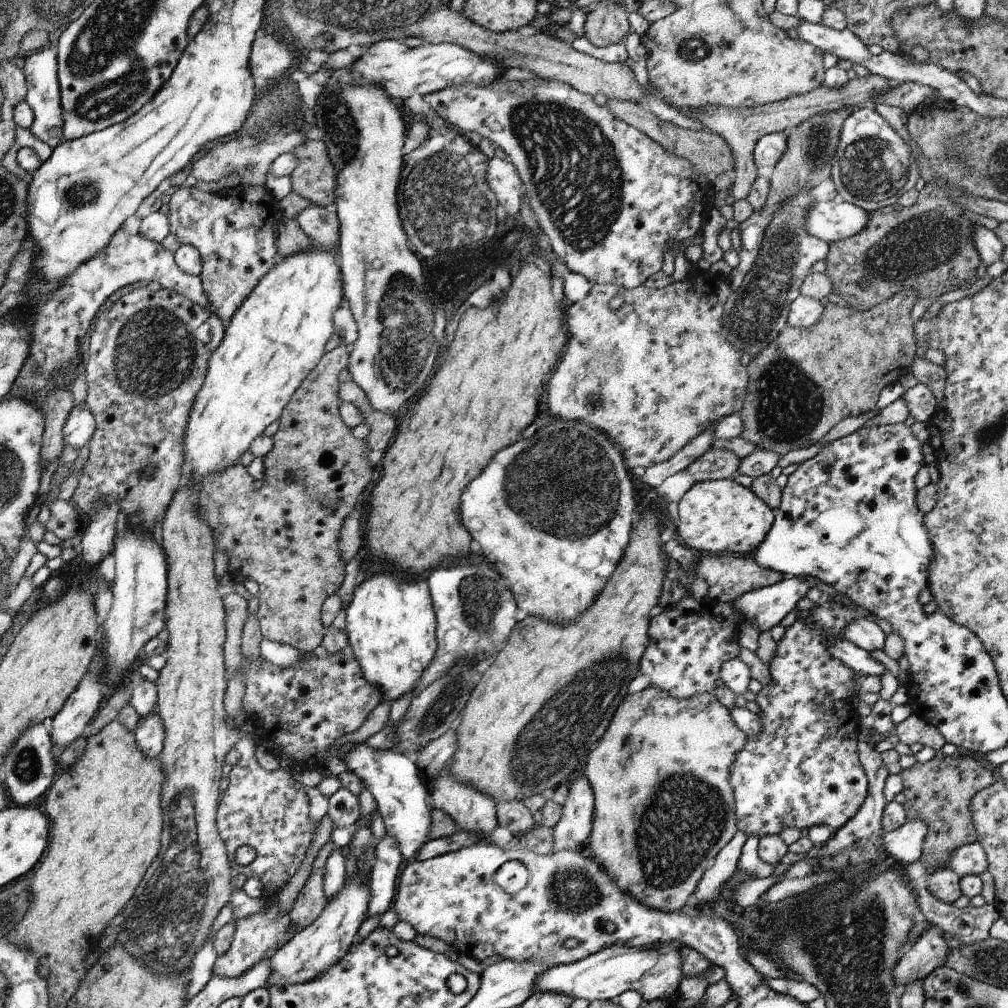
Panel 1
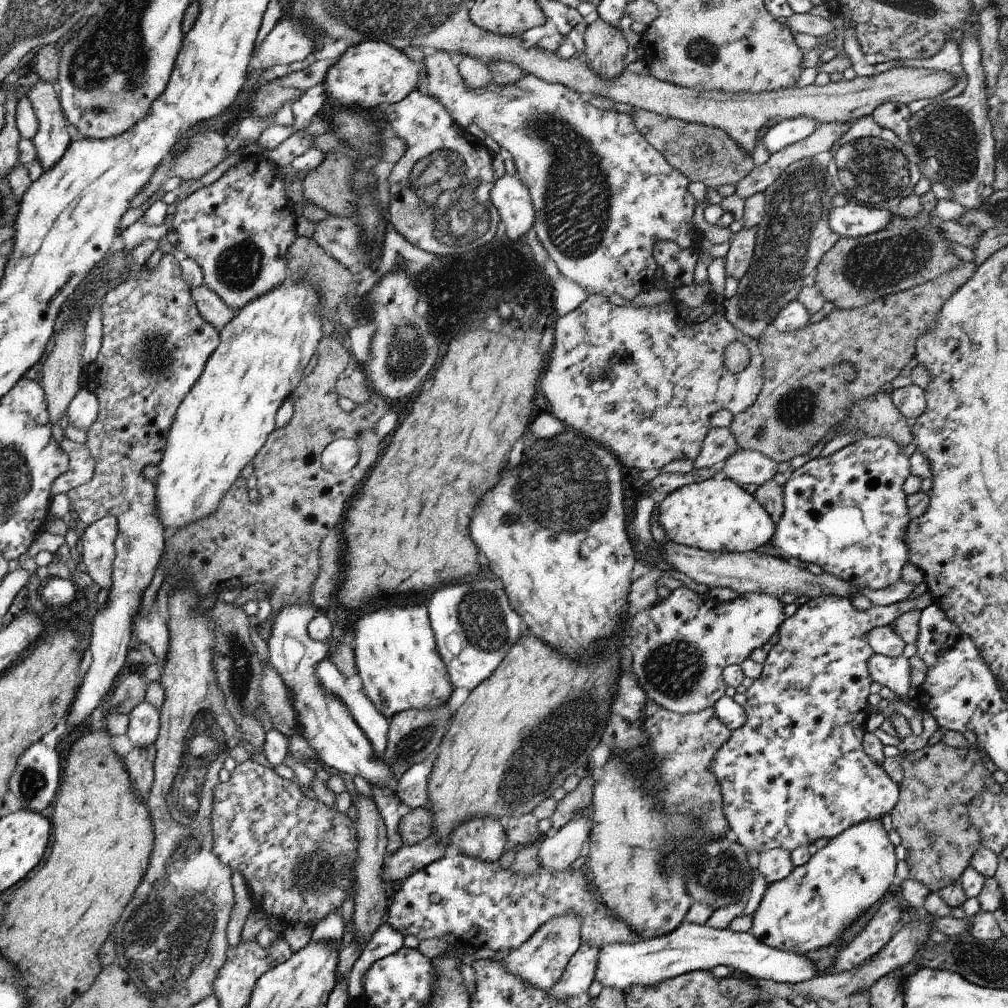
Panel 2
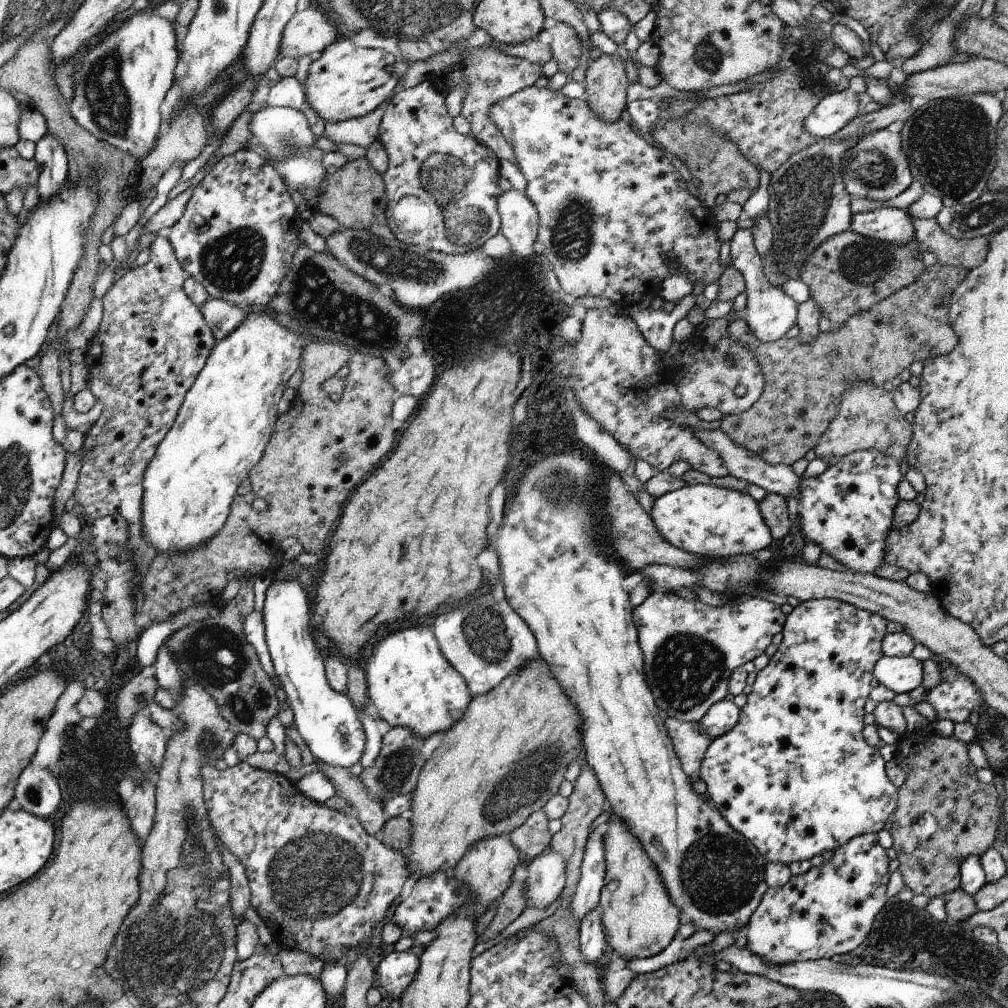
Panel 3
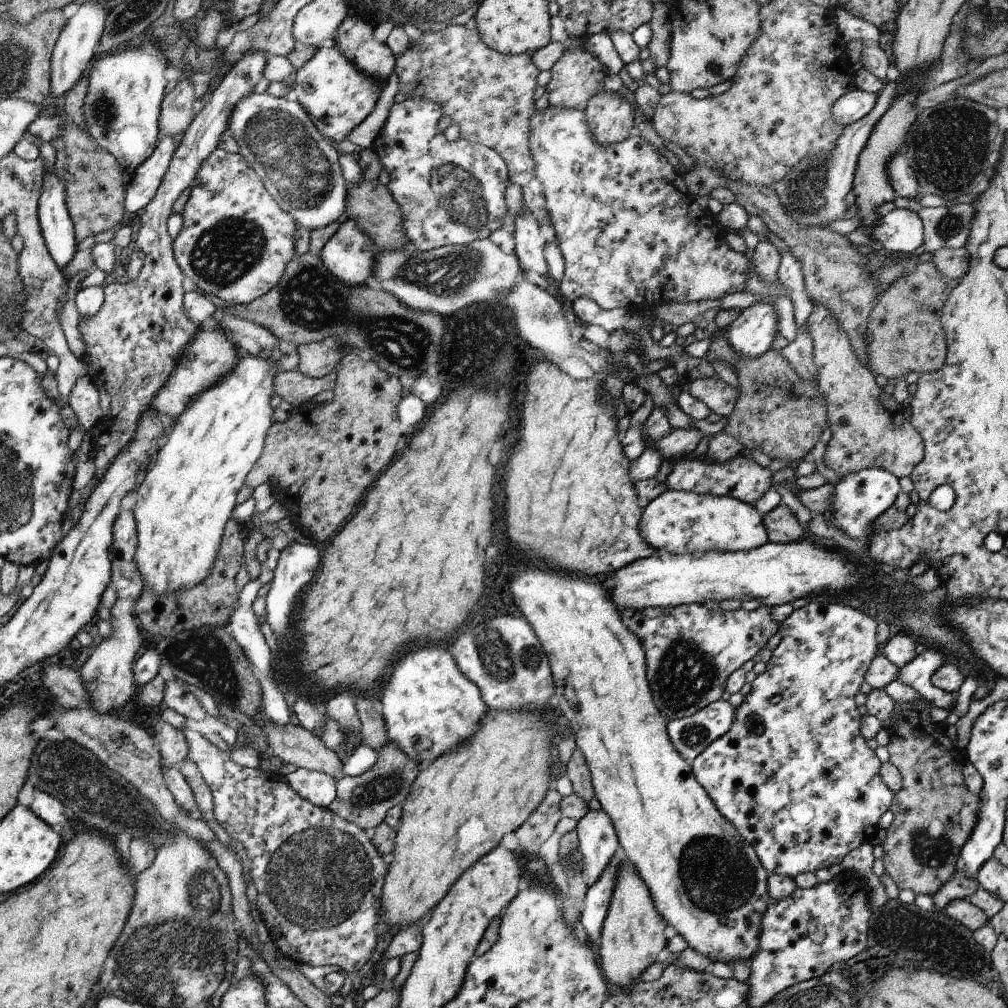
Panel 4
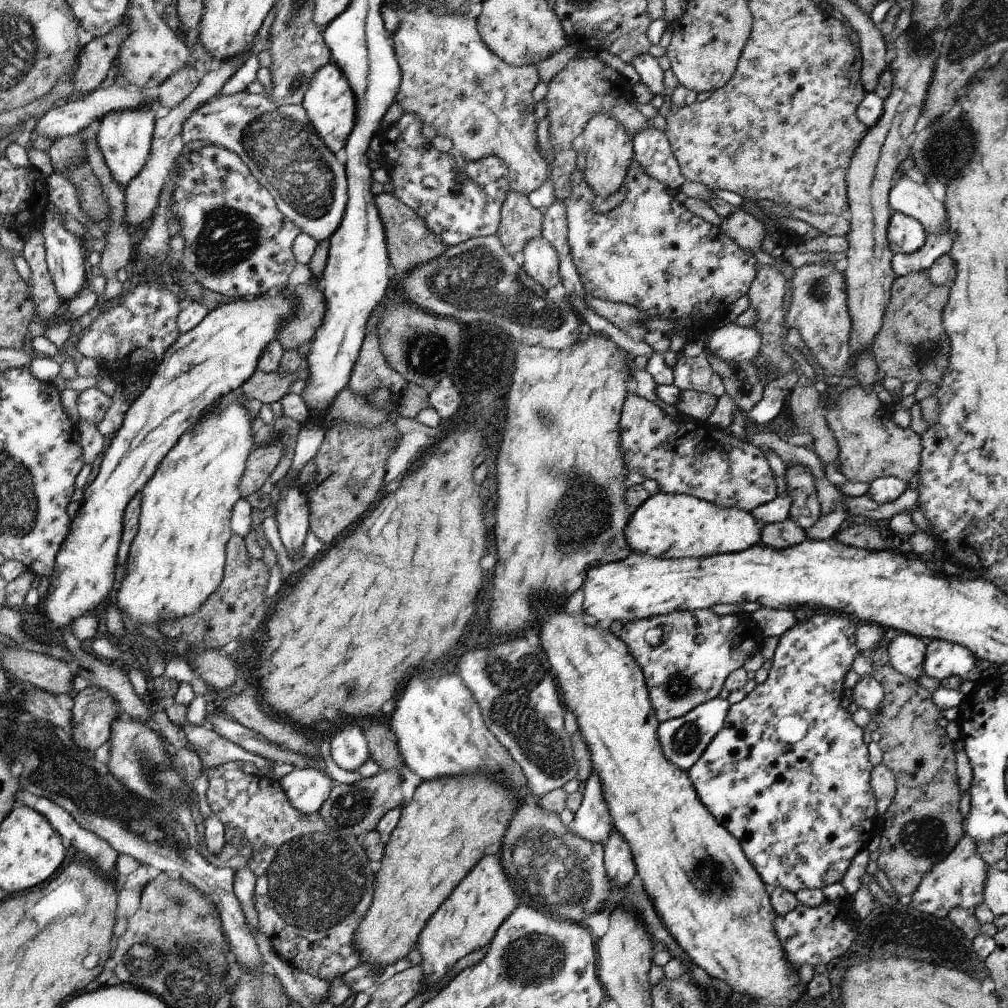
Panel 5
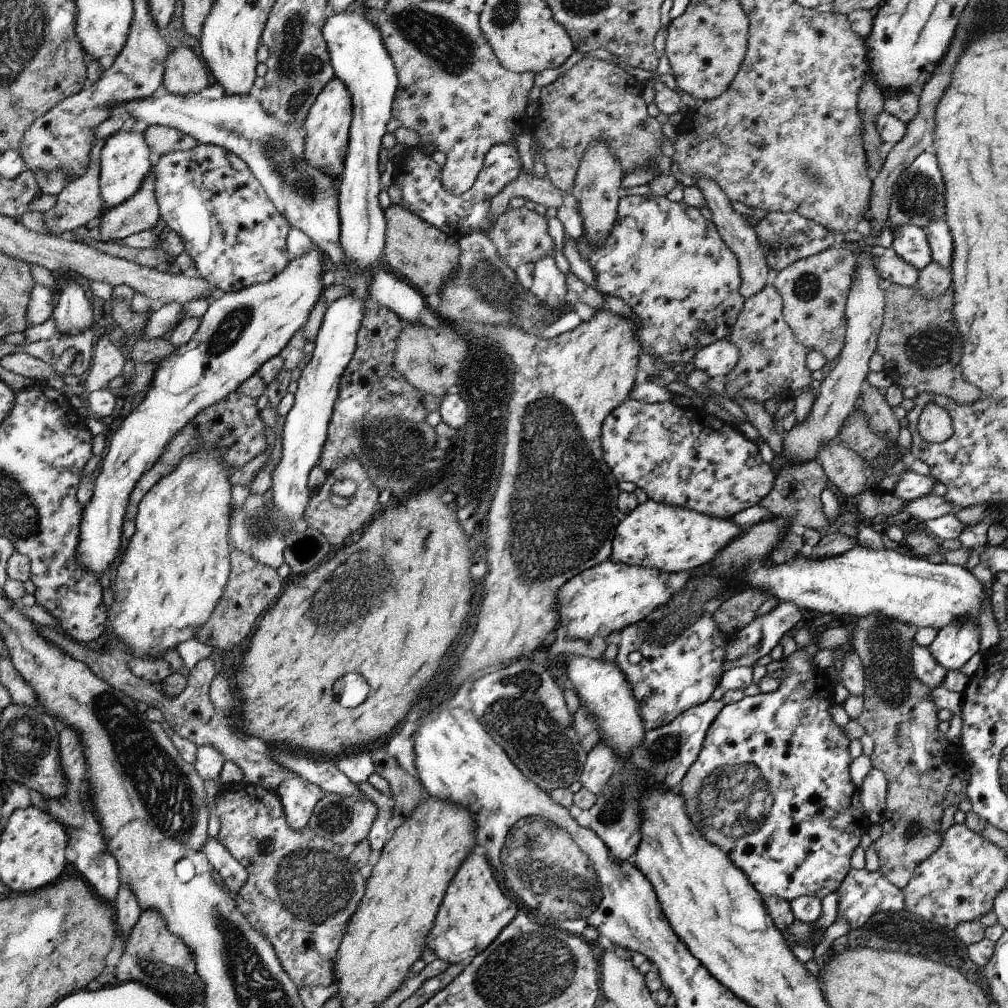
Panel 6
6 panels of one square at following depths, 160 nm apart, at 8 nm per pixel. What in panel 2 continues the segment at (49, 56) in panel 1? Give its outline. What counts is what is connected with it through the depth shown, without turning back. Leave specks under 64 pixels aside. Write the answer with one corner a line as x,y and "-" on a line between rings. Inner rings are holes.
41,80
28,93
39,124
33,142
44,171
53,169
61,161
72,141
72,129
63,114
57,91
53,84

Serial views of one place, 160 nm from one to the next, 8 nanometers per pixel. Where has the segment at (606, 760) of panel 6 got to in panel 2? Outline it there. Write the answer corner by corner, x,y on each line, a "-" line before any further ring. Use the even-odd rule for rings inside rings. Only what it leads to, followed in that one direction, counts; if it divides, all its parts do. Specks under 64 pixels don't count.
570,911
562,916
548,919
548,922
539,926
532,936
506,957
505,967
517,977
522,977
529,985
551,989
559,981
567,962
581,945
581,928
583,920
580,915

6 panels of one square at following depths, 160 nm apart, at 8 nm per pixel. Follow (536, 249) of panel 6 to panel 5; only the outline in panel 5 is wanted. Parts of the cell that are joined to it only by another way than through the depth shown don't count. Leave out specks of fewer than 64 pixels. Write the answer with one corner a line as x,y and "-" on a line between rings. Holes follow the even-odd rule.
510,191
502,209
501,228
495,234
508,254
523,252
528,242
541,236
543,213
530,205
526,195

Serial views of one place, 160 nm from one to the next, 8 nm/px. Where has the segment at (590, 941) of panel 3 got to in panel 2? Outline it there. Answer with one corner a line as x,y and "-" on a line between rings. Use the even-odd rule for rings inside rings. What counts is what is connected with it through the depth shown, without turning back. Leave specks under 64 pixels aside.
581,942
578,950
567,962
566,970
559,981
549,990
551,997
556,997
566,1003
568,996
576,996
587,992
595,980
598,955
601,946
594,943

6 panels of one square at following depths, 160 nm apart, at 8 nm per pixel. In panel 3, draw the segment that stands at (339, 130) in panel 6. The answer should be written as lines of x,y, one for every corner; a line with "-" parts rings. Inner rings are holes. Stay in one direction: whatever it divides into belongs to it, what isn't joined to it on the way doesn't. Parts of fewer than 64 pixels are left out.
348,39
334,41
321,52
318,60
312,61
308,68
308,75
303,83
305,100
325,124
361,118
384,101
388,102
397,91
399,78
395,73
394,61
395,55
387,50
361,47

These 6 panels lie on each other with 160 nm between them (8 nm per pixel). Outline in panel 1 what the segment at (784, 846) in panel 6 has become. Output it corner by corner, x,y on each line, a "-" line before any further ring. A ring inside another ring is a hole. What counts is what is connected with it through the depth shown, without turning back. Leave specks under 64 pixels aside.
824,597
818,602
814,608
810,609
810,614
802,620
796,620
790,628
786,628
786,633
780,642
777,643
776,652
772,660
770,660
769,672
772,674
772,682
763,686
762,690
756,694
756,704
760,707
760,722
762,722
762,730
754,736
747,736
748,742
746,746
738,752
736,760
732,762
730,766
730,784
734,788
734,807
736,816
738,816
738,830
742,830
746,836
758,836
758,839
766,834
778,834
784,830
784,828
798,828
798,830
804,830
804,828
812,828
812,826
817,826
824,824
830,828
830,830
837,830
846,825
859,811
868,795
869,782
866,774
861,766
859,760
859,753
857,748
857,743
859,742
860,735
860,714
852,706
852,698
858,694
858,686
856,686
856,674
848,666
845,666
840,660
836,660
832,654
828,654
828,640
830,636
834,638
844,638
844,630
846,626
856,620
856,618
865,618
869,614
864,610
864,608
848,608
848,606
842,606
838,602
832,602
828,597

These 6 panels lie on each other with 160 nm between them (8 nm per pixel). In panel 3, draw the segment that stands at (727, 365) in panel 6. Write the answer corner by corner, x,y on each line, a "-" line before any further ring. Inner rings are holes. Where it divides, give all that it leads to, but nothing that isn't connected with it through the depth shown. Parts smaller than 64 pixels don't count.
737,228
731,238
731,262
745,278
745,292
747,305
743,312
743,319
748,330
758,338
761,343
777,341
785,336
786,332
795,325
798,316
798,304
788,296
780,287
775,287
767,281
762,264
762,257
756,250
753,234
750,229

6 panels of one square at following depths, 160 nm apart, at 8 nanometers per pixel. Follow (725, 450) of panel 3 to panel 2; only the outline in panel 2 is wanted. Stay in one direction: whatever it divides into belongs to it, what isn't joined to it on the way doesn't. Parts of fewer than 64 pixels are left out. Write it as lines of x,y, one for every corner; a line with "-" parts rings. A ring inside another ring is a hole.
736,449
726,460
721,475
736,481
739,485
760,486
772,481
778,474
778,463
760,451

